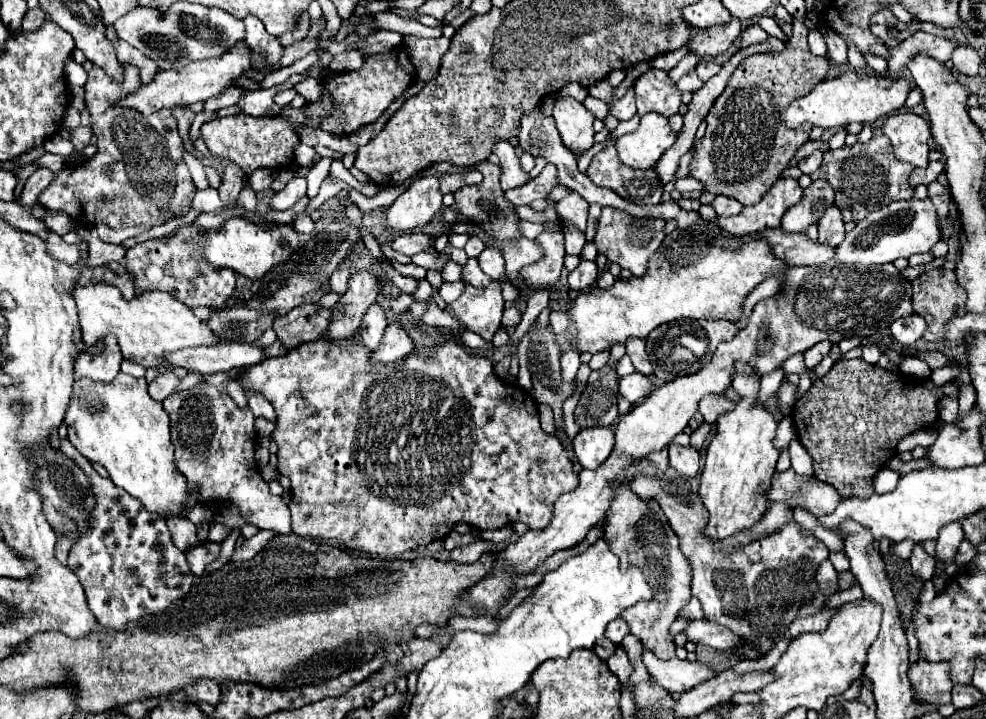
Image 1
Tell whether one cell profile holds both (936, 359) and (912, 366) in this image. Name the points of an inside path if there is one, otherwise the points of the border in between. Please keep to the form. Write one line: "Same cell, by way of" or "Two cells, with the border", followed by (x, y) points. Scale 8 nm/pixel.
Two cells, with the border (912, 353), (914, 355), (914, 358), (920, 358), (922, 361), (925, 361), (928, 364), (928, 367), (930, 367), (930, 369), (933, 370)

